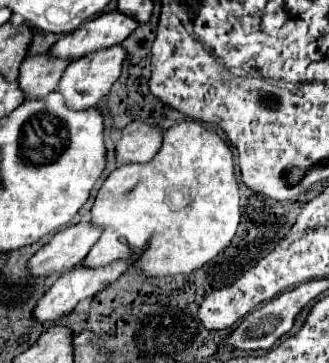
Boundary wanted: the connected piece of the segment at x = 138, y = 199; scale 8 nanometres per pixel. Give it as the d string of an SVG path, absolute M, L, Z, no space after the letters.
M182 121L172 125L164 133L160 151L148 163L122 165L114 169L104 181L92 207L92 223L102 227L102 237L92 247L84 265L102 267L116 259L128 259L130 249L142 251L142 257L132 263L150 277L166 277L178 273L192 273L204 263L222 253L240 223L240 191L234 175L234 159L228 143L212 129L206 129L198 121Z

